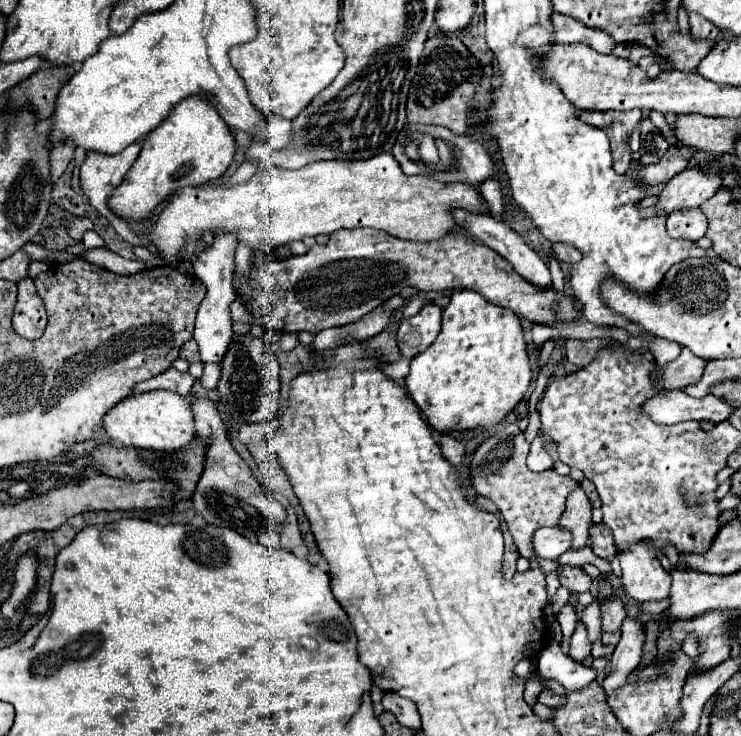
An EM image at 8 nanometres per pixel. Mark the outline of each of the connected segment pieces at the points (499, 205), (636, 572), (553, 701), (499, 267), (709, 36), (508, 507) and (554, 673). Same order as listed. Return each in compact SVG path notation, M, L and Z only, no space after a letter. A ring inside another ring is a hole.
M486 180L482 186L480 186L480 194L482 194L482 200L486 202L488 210L494 214L494 216L500 216L504 212L504 200L502 200L502 192L500 192L500 184L498 180Z
M642 542L636 548L620 554L622 566L622 588L624 594L638 602L660 602L668 598L670 576L660 566L654 548Z
M544 688L540 694L538 694L538 702L542 702L544 706L550 706L550 708L556 708L562 704L562 698L560 696L554 696L552 690Z
M356 228L356 230L336 230L330 234L328 244L316 244L312 246L304 256L290 256L286 260L282 258L268 258L264 262L254 264L252 268L252 280L248 280L240 288L240 300L246 302L246 306L252 312L252 320L248 324L234 324L236 332L248 332L252 324L262 324L268 330L274 332L320 332L324 328L336 326L336 324L348 324L356 322L374 308L378 308L384 300L398 294L402 288L412 286L418 290L474 290L482 294L492 304L510 308L520 318L526 318L534 324L552 326L552 324L564 324L564 322L576 322L580 318L580 310L576 308L574 298L562 294L558 296L558 290L554 286L540 288L532 282L524 280L518 272L514 272L512 264L504 260L500 254L496 254L486 244L476 242L462 230L452 230L448 236L442 236L440 240L432 242L412 242L412 240L400 240L384 230L368 230L368 228Z
M692 16L690 20L690 32L694 40L716 40L720 36L718 28L712 28L712 24L708 24L708 20L700 20L700 16Z
M508 424L506 428L502 428L498 434L484 440L474 450L472 462L470 462L470 478L472 478L472 488L476 490L476 494L490 498L500 510L500 514L504 516L508 530L514 538L514 544L518 546L518 552L524 558L534 558L532 544L530 544L532 532L542 526L556 526L560 514L564 512L566 498L580 484L572 480L570 476L560 476L554 470L532 472L526 466L528 450L530 450L530 444L524 432L516 424Z
M548 640L538 654L538 672L544 680L552 680L564 686L566 692L580 690L584 684L596 680L596 670L584 666L566 656L556 640Z

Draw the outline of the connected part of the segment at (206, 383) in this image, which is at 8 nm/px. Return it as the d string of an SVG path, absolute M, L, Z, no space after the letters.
M204 364L204 374L200 378L202 386L210 390L218 384L218 378L220 378L220 364Z

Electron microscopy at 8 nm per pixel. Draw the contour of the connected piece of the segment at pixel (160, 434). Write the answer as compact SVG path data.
M168 390L128 396L104 416L104 428L114 444L156 452L178 452L180 448L186 448L196 436L192 400Z

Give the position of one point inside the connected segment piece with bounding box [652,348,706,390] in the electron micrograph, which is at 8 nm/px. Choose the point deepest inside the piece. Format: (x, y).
(685, 370)

